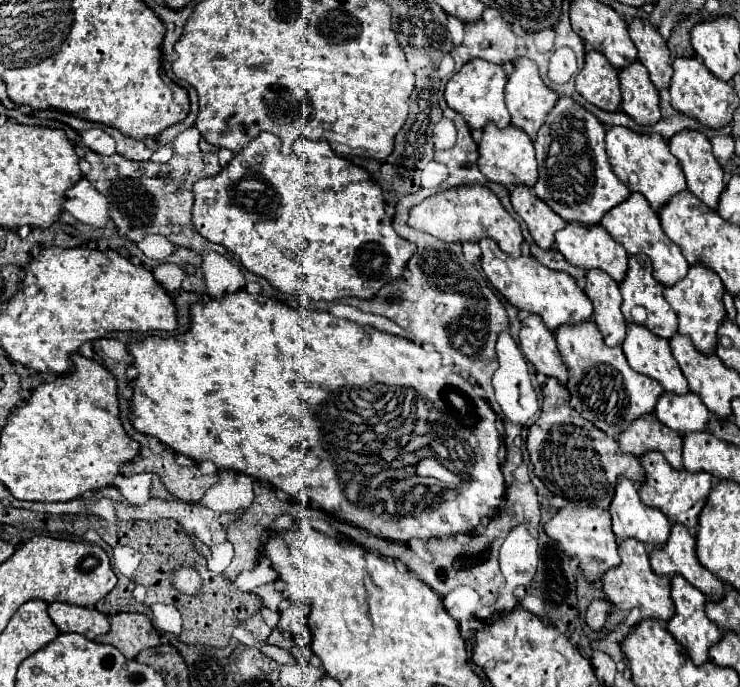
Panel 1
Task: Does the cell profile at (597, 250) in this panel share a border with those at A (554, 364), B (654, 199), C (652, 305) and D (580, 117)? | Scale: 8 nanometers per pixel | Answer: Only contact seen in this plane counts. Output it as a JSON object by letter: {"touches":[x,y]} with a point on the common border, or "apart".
{"A":"apart","B":"apart","C":{"touches":[626,270]},"D":{"touches":[583,225]}}

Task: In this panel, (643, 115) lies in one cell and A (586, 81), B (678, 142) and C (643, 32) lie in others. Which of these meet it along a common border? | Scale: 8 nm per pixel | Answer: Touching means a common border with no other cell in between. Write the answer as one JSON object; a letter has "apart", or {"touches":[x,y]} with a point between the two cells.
{"A":{"touches":[619,89]},"B":"apart","C":{"touches":[648,74]}}

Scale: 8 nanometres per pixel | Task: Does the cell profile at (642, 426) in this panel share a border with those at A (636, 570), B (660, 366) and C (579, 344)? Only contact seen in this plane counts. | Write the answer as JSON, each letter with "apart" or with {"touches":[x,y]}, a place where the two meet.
{"A":"apart","B":"apart","C":{"touches":[632,422]}}

